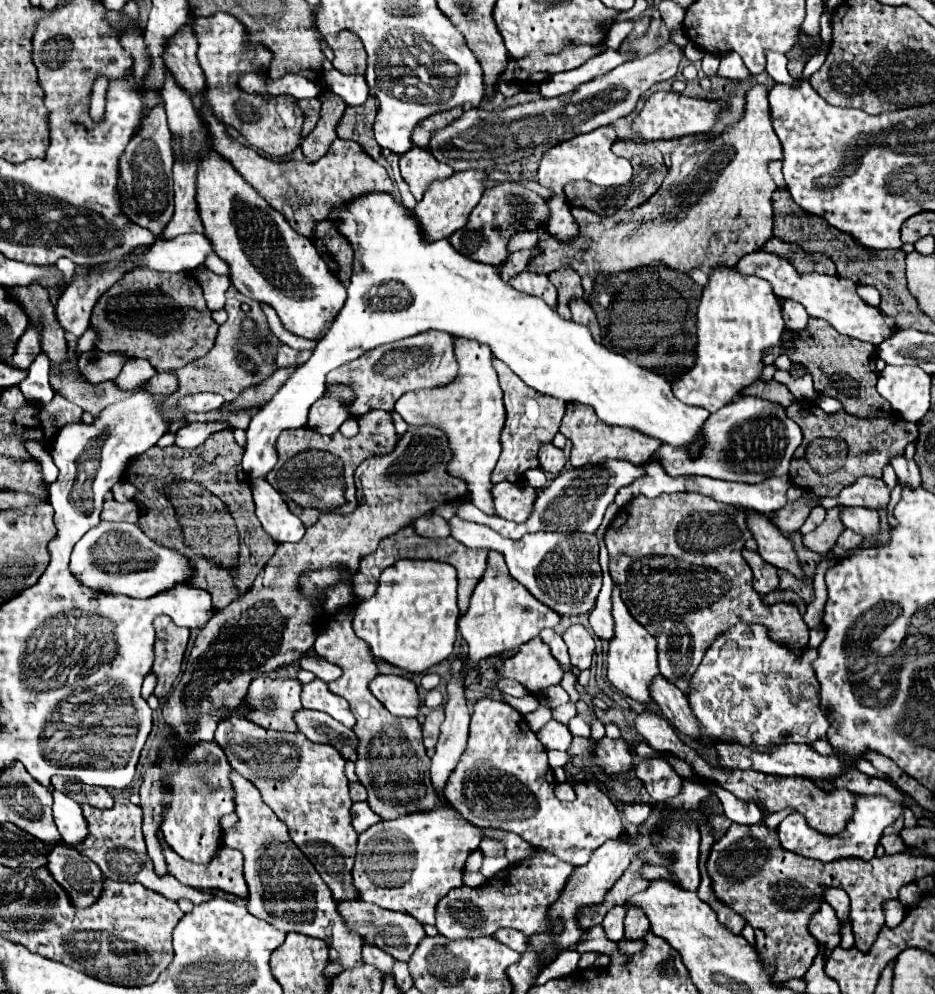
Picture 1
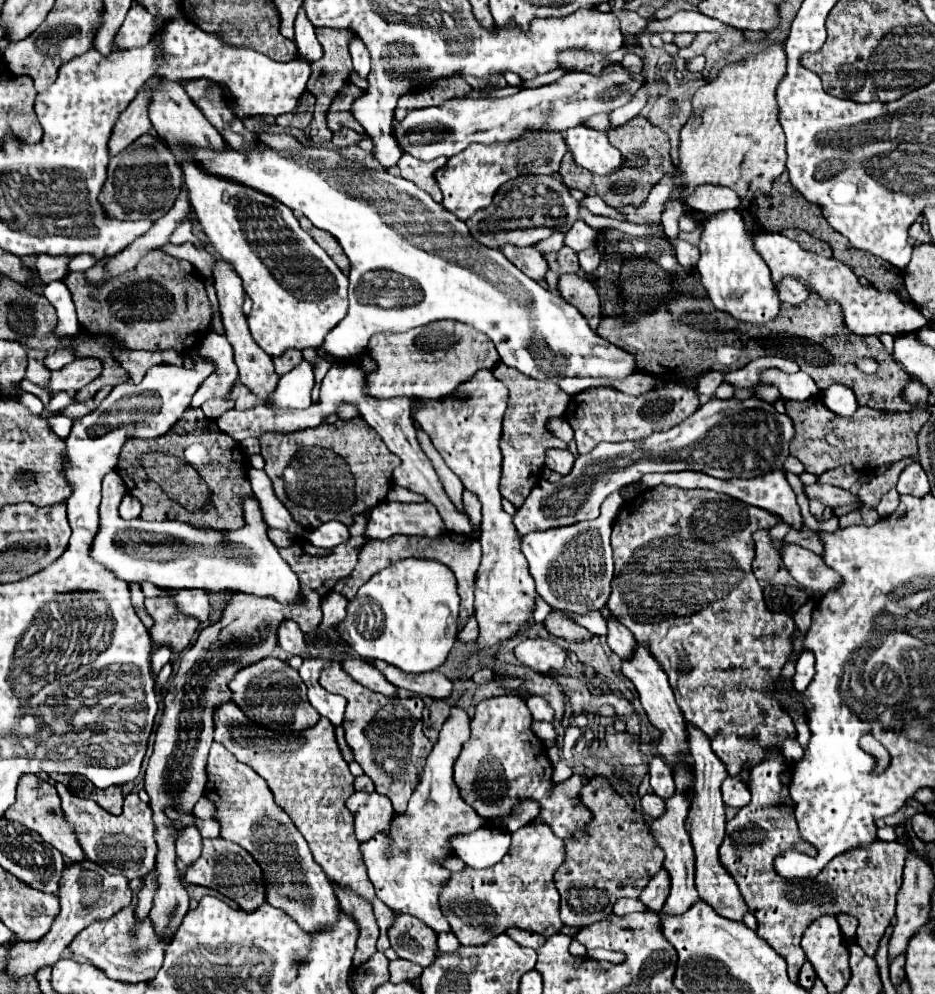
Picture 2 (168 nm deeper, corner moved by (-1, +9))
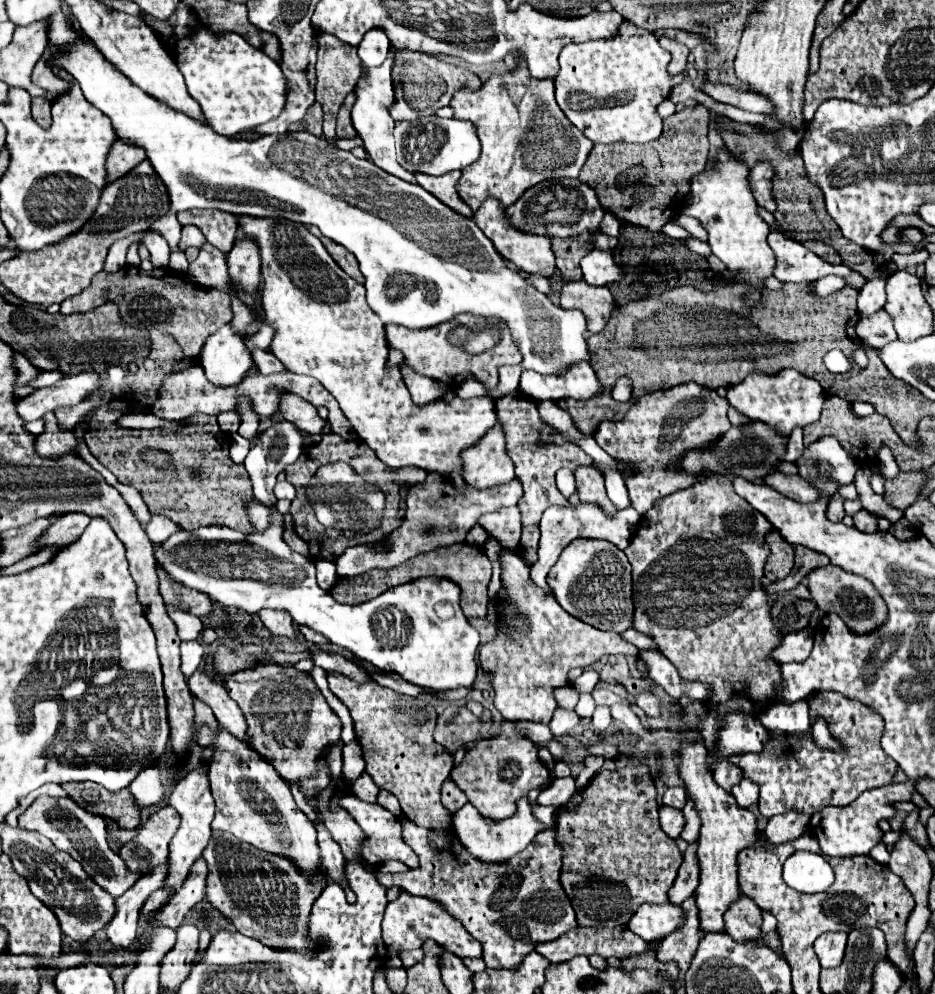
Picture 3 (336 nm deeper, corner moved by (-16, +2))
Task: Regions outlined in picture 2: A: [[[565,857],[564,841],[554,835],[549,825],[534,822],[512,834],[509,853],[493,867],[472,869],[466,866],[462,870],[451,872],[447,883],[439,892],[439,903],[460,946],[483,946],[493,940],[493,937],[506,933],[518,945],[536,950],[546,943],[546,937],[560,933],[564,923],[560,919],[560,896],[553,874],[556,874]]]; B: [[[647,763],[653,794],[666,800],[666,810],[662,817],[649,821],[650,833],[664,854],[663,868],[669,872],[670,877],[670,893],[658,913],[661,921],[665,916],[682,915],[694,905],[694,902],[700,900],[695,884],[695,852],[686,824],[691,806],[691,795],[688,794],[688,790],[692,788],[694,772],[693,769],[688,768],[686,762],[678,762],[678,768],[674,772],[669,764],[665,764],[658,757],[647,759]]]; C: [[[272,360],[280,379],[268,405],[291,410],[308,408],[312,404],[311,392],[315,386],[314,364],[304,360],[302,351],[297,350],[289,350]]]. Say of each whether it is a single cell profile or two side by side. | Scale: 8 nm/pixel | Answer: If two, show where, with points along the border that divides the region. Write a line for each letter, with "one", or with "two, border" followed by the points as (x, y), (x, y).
A: two, border (506, 932), (511, 926), (516, 926), (538, 932), (545, 938)
B: two, border (674, 772), (673, 783), (675, 791), (666, 800)
C: two, border (303, 360), (291, 369), (280, 376)

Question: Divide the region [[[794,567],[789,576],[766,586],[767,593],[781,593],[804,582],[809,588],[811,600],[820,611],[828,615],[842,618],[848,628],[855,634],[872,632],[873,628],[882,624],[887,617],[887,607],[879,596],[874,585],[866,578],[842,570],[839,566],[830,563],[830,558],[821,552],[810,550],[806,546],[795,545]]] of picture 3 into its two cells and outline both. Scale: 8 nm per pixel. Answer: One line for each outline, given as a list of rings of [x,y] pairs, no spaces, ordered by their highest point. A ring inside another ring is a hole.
[[[795,545],[794,547],[795,559],[792,571],[790,571],[787,578],[766,586],[765,589],[767,593],[781,593],[795,588],[800,582],[804,582],[805,576],[807,576],[811,570],[830,564],[830,558],[821,552],[815,551],[815,549],[810,550],[802,545]]]
[[[830,563],[827,566],[815,568],[805,576],[804,583],[810,589],[811,600],[815,602],[817,608],[825,614],[842,618],[855,634],[872,632],[872,629],[877,628],[877,625],[882,624],[887,617],[885,602],[872,582],[844,571],[839,566]]]

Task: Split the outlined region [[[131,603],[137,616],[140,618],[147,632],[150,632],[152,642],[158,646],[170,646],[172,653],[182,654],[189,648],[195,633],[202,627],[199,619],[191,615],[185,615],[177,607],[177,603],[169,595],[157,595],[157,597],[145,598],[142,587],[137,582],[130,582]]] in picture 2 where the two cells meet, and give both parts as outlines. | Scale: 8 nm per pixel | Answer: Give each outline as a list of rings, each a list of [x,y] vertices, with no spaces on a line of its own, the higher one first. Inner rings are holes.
[[[130,582],[128,585],[130,589],[130,597],[131,603],[133,604],[133,608],[135,609],[135,612],[140,618],[143,625],[145,625],[147,632],[151,632],[154,620],[145,608],[144,599],[146,598],[145,595],[143,595],[143,591],[141,590],[142,587],[137,582]]]
[[[169,595],[146,598],[144,605],[154,620],[150,632],[152,642],[158,646],[170,646],[174,654],[184,653],[202,627],[200,620],[182,613]]]

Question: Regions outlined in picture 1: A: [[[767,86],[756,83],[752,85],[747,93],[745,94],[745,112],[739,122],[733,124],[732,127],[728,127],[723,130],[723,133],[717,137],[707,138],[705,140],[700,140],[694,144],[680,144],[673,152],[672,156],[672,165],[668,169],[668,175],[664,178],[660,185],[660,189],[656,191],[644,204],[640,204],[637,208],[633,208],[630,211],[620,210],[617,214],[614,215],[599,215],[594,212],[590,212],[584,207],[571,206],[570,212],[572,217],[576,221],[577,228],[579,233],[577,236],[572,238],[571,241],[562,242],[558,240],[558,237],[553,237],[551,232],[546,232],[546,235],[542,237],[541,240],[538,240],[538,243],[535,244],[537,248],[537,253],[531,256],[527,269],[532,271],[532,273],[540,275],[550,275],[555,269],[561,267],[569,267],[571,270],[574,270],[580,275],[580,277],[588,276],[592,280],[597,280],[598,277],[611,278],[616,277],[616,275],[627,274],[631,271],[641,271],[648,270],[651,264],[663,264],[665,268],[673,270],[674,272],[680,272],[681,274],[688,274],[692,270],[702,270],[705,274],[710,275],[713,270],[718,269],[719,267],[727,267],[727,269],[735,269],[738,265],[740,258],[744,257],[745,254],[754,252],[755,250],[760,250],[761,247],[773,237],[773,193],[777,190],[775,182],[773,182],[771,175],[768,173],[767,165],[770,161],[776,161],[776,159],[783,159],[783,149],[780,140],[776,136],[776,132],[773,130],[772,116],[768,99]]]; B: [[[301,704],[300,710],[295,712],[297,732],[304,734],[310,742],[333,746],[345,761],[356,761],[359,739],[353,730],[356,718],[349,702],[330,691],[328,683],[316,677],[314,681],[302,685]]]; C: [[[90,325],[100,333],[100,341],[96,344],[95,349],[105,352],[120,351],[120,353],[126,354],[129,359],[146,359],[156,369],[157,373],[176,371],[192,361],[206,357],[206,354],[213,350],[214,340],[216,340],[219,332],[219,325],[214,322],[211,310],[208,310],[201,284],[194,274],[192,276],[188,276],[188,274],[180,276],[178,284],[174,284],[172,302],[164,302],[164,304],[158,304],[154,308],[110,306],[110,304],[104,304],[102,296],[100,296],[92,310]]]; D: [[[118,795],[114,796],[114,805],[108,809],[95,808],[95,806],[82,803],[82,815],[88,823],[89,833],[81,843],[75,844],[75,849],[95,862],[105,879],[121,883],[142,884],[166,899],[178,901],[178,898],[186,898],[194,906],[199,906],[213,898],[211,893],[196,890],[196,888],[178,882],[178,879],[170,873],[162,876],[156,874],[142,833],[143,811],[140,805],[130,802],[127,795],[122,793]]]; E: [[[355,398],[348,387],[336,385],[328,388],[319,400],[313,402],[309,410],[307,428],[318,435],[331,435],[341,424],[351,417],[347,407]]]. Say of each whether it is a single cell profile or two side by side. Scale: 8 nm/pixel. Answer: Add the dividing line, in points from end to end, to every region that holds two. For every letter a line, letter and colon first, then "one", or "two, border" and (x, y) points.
A: one
B: two, border (302, 707), (312, 707), (328, 713), (352, 728)
C: one
D: one
E: one

